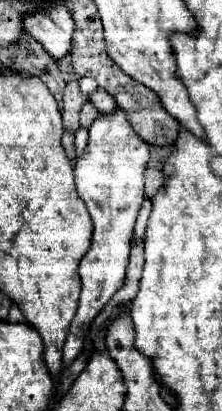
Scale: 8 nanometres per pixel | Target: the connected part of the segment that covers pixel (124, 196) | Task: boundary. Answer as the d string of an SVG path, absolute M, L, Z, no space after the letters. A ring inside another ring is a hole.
M117 108L113 116L99 116L99 120L91 124L87 148L75 164L75 184L81 200L89 210L95 230L91 246L79 264L83 290L77 316L71 324L71 332L65 342L63 368L69 368L71 362L83 352L85 336L89 332L87 328L91 326L95 316L105 308L105 304L113 298L113 294L123 286L125 270L129 264L133 226L139 208L145 200L143 170L147 160L149 160L147 142L139 140L139 136L129 128L129 122L123 116L121 108Z

